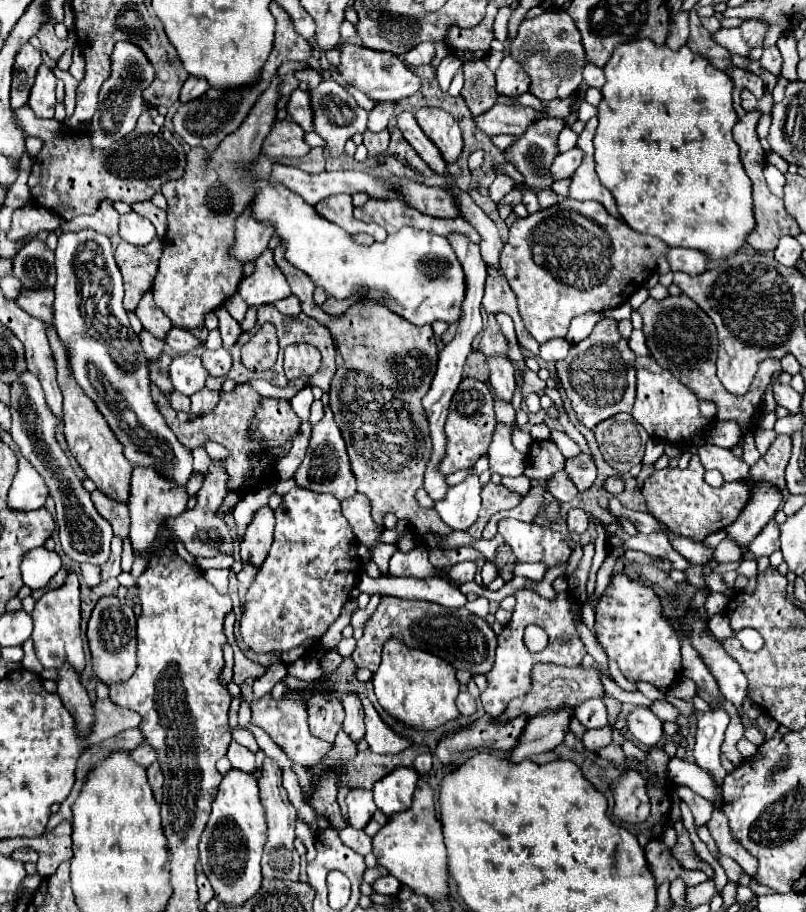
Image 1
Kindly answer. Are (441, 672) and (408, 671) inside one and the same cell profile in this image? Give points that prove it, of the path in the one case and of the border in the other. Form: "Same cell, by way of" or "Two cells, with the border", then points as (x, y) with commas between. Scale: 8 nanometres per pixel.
Same cell, by way of (424, 670)

